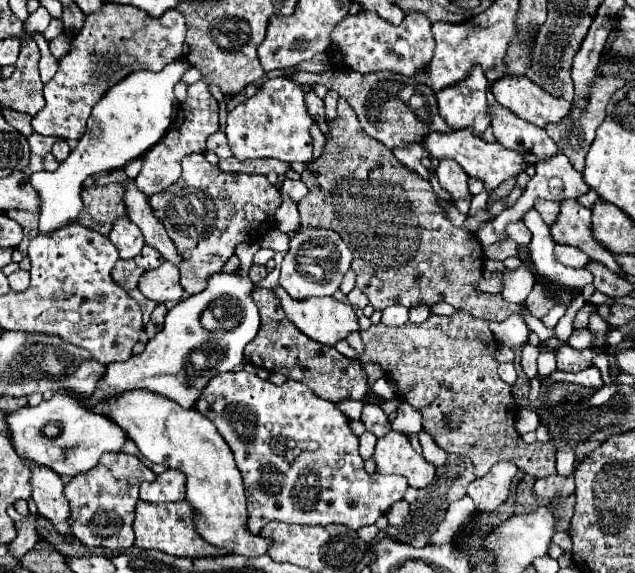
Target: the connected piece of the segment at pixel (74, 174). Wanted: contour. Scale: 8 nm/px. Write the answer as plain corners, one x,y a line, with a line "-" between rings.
185,57
169,63
163,71
133,71
123,81
113,85
93,107
91,117
87,121
85,135
79,139
77,147
71,155
61,163
61,167
53,173
39,171
29,177
31,185
37,189
41,197
41,219
39,219
39,235
53,235
57,229
63,229
75,223
83,213
83,181
89,175
97,175
101,171
113,171
125,167
131,159
147,153
167,129
173,125
179,109
179,101
173,95
175,83
189,69
189,61

